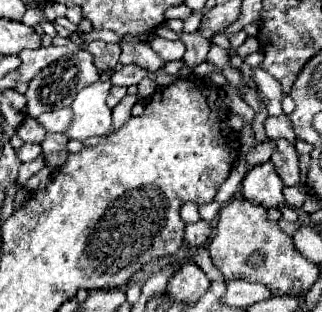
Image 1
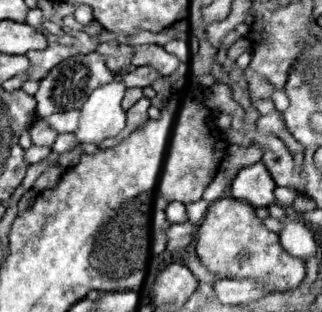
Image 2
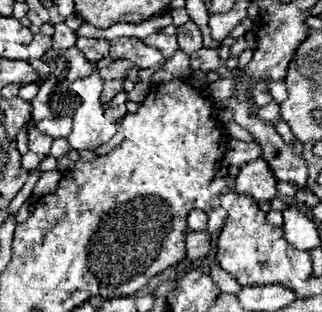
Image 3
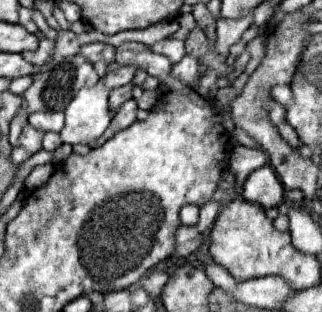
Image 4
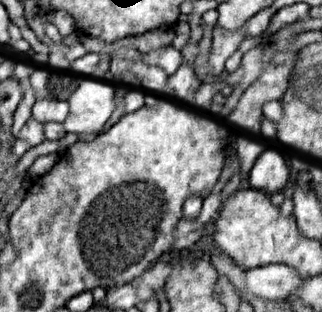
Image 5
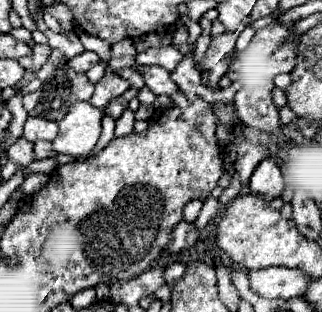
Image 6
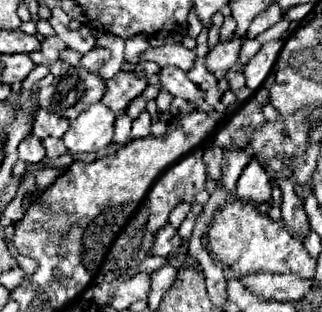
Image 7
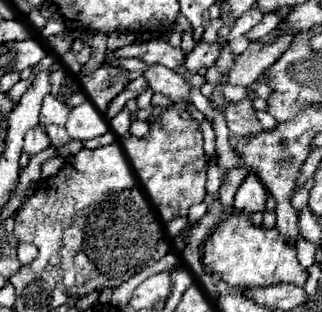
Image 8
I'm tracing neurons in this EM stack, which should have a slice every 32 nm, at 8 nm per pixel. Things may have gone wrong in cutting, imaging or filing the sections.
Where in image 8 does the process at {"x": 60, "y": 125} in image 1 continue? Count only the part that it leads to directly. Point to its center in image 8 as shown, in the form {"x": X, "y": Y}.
{"x": 53, "y": 111}

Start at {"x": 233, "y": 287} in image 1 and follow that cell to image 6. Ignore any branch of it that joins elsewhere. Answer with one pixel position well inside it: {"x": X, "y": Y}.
{"x": 271, "y": 283}

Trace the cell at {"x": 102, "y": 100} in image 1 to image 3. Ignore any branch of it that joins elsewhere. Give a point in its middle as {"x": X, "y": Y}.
{"x": 94, "y": 123}

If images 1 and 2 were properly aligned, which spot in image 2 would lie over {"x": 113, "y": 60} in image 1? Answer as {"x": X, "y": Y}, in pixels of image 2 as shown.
{"x": 127, "y": 61}

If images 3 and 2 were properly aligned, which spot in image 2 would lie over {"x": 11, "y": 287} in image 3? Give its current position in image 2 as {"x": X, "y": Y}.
{"x": 12, "y": 282}

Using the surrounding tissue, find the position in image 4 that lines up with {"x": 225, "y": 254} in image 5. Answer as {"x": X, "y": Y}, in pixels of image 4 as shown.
{"x": 221, "y": 265}

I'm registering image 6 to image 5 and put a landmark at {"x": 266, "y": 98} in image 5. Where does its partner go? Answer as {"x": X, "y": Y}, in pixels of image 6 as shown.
{"x": 278, "y": 72}

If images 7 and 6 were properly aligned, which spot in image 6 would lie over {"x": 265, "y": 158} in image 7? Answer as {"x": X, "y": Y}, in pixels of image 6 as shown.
{"x": 278, "y": 155}

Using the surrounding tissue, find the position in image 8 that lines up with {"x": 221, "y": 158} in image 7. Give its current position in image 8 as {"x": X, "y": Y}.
{"x": 223, "y": 170}

